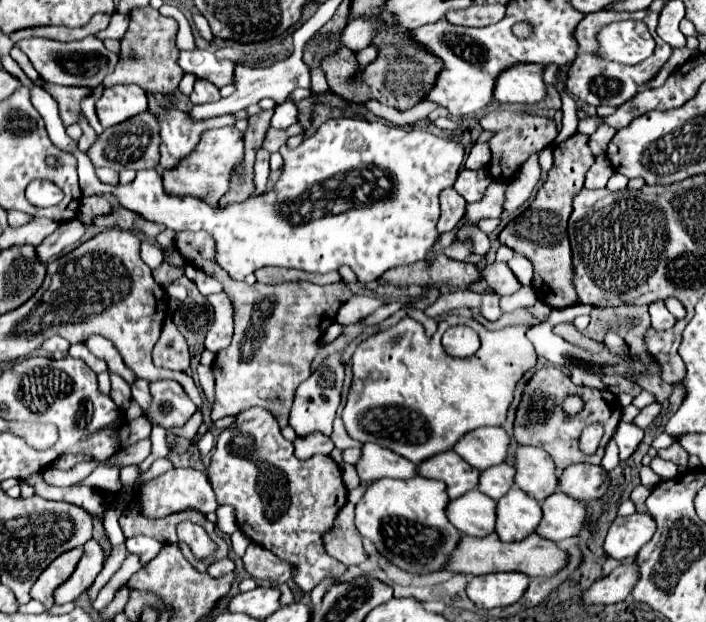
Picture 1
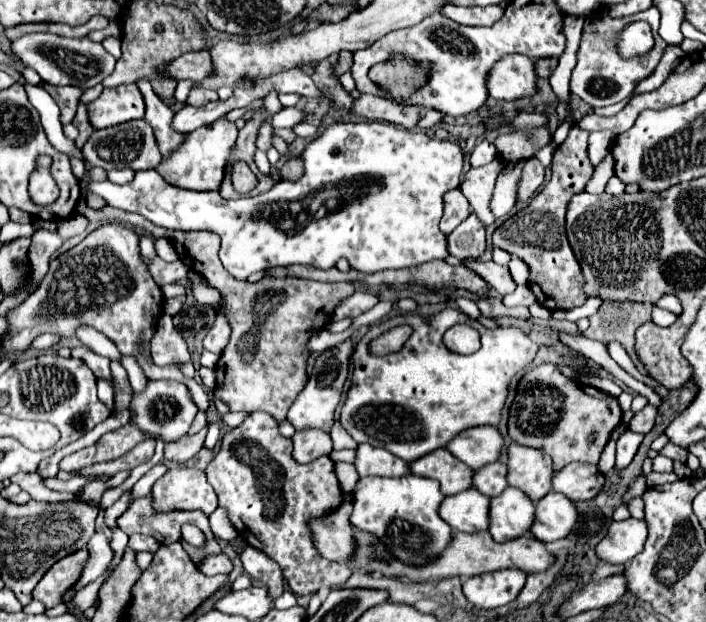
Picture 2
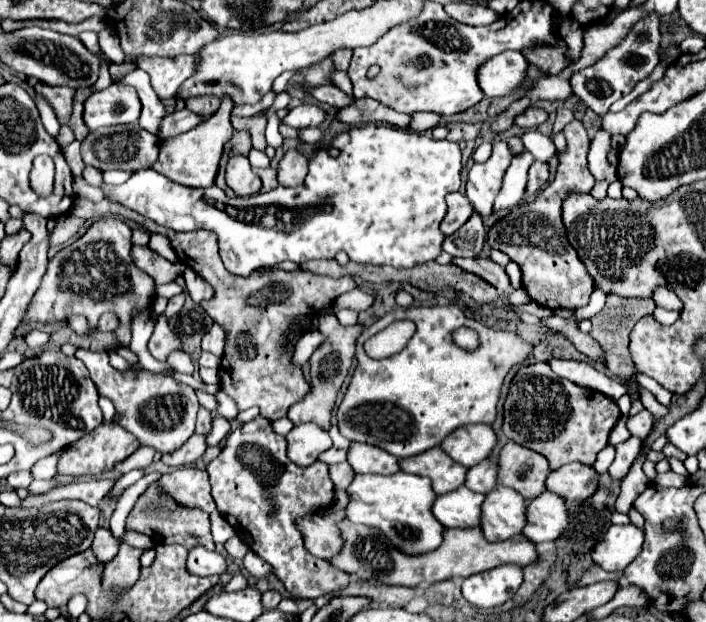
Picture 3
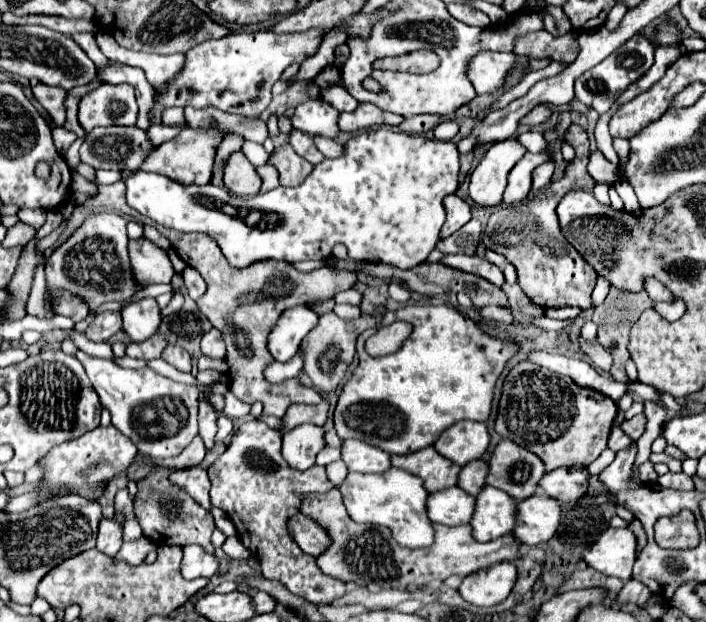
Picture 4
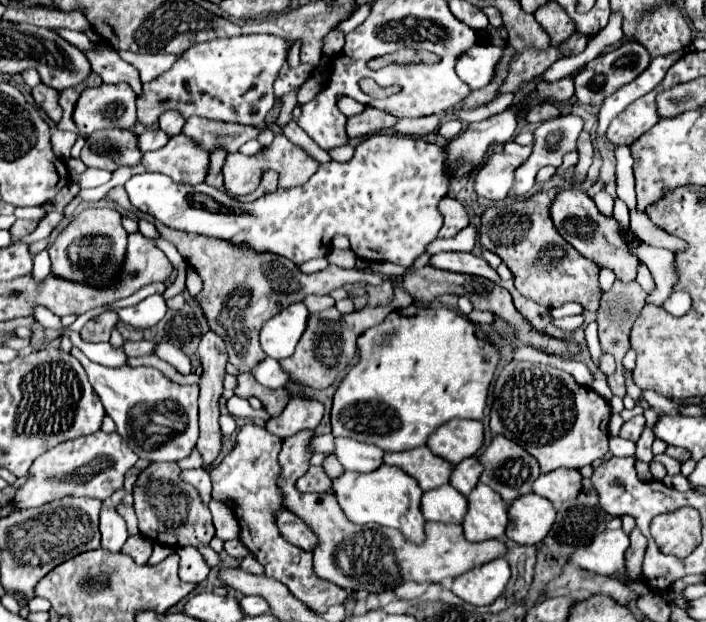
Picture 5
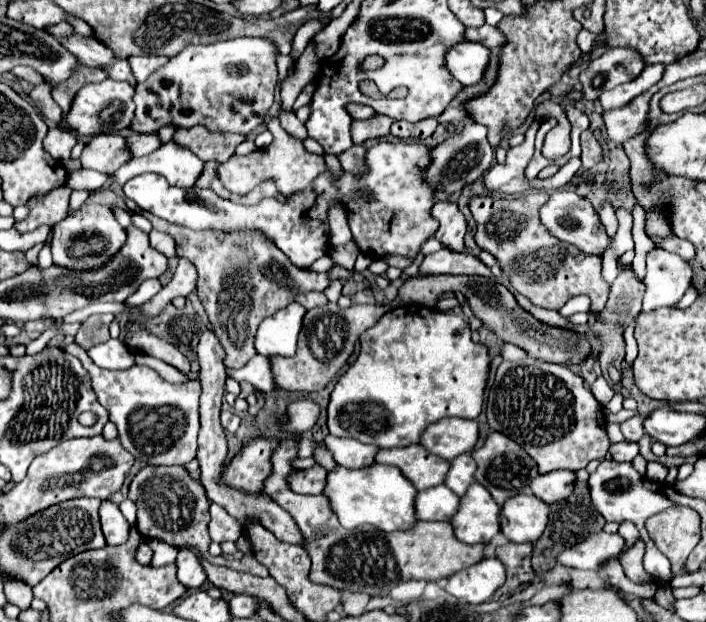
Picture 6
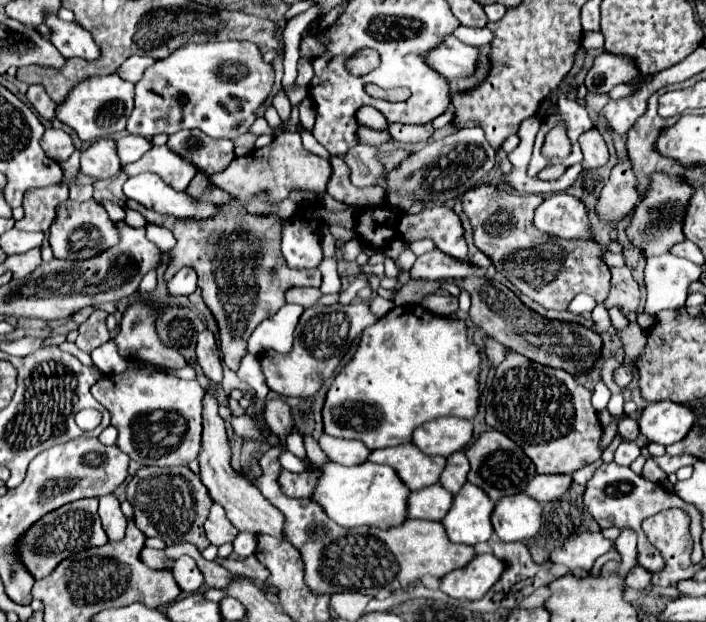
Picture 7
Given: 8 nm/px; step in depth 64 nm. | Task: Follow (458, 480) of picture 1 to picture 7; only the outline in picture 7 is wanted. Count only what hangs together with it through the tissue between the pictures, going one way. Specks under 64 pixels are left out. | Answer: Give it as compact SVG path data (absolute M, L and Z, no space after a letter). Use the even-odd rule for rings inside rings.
M412 442L398 444L392 448L372 450L368 460L374 464L388 464L390 468L394 468L396 474L400 476L400 480L410 490L420 490L424 486L436 484L442 468L446 464L446 458L426 456Z

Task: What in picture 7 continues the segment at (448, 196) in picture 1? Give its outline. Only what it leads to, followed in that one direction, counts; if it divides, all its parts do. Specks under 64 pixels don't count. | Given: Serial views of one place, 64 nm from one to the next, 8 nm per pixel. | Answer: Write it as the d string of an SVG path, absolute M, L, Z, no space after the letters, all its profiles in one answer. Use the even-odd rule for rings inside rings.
M436 206L424 208L418 214L404 214L398 220L398 234L406 242L430 238L440 252L452 256L454 260L462 262L468 258L464 228L460 224L460 218L450 208Z

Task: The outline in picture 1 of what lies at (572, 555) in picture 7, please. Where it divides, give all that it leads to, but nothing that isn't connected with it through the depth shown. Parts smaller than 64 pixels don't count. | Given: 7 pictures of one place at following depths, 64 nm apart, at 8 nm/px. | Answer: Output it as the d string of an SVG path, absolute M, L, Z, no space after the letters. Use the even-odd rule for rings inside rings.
M630 514L626 518L616 518L606 534L604 552L608 558L626 560L634 558L640 548L652 538L654 520L648 514Z

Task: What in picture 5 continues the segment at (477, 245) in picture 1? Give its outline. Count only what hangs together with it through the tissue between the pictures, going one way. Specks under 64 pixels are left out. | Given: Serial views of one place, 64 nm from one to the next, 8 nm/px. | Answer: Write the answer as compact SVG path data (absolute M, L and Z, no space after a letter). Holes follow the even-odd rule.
M468 226L464 232L460 232L452 240L440 240L440 238L436 238L426 248L426 252L428 254L438 254L440 250L464 250L464 252L470 252L474 248L474 244L476 244L476 230L472 226Z

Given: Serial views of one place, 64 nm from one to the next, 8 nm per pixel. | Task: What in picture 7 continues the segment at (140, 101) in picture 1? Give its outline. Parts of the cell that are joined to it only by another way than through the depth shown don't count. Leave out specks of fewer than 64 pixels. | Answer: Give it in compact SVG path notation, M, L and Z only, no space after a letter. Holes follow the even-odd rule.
M118 74L110 76L92 76L84 78L80 84L76 84L64 102L56 108L56 118L64 124L68 124L82 142L94 142L100 138L108 138L116 132L122 132L126 128L126 120L132 114L134 108L134 84L122 80Z

